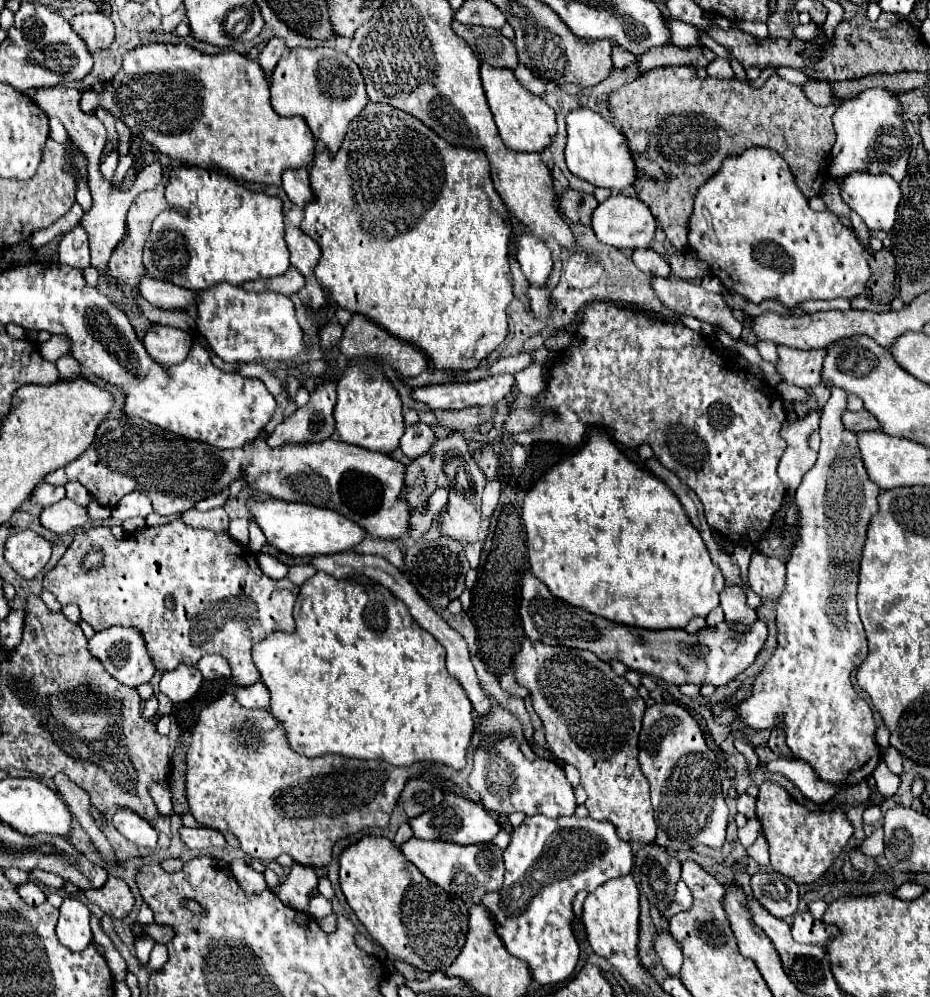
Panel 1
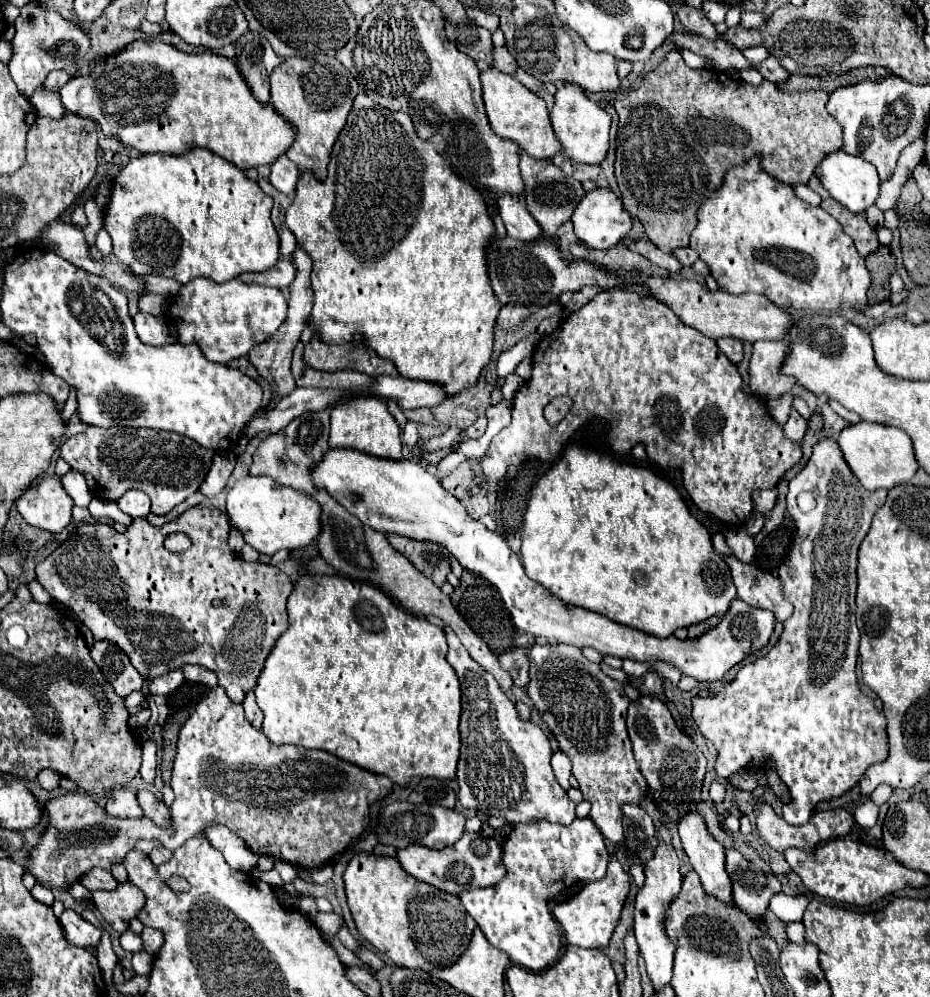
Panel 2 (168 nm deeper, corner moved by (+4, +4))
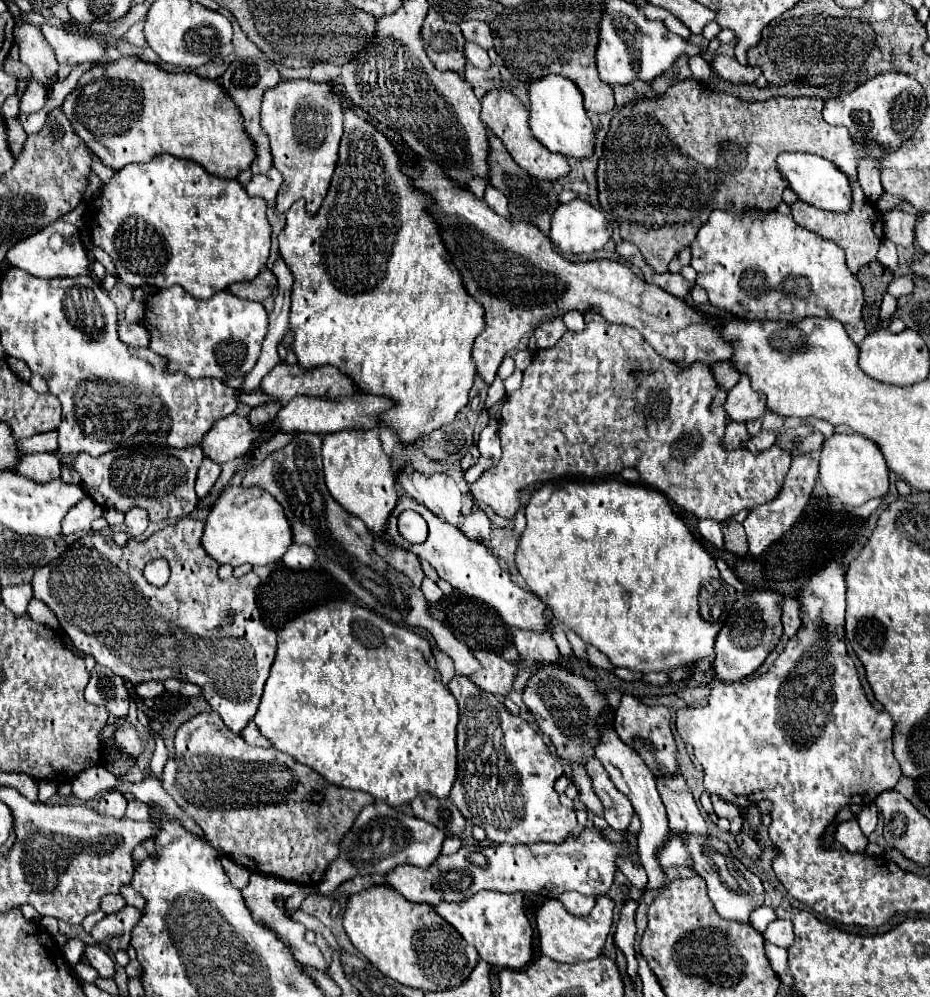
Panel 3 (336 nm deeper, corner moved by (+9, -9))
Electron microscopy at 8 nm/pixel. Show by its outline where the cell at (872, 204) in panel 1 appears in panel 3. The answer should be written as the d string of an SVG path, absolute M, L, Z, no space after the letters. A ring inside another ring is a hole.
M783 152L777 158L777 168L781 170L783 178L787 180L787 186L797 194L801 202L807 202L809 206L815 206L819 210L831 210L831 212L847 212L851 206L851 186L847 176L837 170L837 166L825 158L819 158L815 154L797 154L797 152Z

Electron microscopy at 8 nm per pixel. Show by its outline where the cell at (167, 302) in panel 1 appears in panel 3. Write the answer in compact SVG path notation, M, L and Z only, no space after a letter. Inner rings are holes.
M57 220L53 224L49 224L47 228L43 228L41 232L19 240L15 246L11 246L11 250L7 252L5 260L15 266L21 268L37 278L57 278L57 276L81 276L81 274L89 274L87 270L87 254L85 248L79 240L79 230L73 224L67 224L65 220Z

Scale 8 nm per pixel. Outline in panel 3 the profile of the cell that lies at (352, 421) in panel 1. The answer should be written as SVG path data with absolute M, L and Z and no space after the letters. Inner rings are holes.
M345 430L323 436L323 474L331 496L351 514L359 516L371 534L383 536L387 518L399 502L391 458L383 452L379 430Z

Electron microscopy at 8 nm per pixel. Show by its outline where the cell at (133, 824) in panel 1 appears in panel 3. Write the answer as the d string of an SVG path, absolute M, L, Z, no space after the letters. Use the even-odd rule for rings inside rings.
M111 790L111 792L107 792L107 794L103 794L99 798L97 812L105 814L105 816L113 816L113 818L123 818L125 808L127 808L125 796L121 792L117 792L117 790Z

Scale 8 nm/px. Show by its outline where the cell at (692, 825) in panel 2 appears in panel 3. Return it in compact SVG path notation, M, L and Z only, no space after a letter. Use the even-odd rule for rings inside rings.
M681 772L673 776L657 774L657 788L667 810L671 830L675 830L677 834L679 832L691 832L691 834L703 834L703 836L709 834L707 824Z

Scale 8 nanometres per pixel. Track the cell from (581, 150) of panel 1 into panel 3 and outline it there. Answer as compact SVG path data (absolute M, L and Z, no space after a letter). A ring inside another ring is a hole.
M547 74L527 86L529 92L529 128L531 134L551 152L559 152L563 156L571 158L583 158L593 154L593 144L595 144L595 130L593 124L583 108L583 96L579 88L555 74Z

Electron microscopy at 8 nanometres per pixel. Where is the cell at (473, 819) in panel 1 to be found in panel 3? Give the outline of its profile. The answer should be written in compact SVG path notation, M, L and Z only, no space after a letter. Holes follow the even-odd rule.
M375 800L361 810L351 830L339 842L339 856L331 860L331 866L327 866L327 874L323 876L323 882L319 884L319 892L329 894L337 890L341 882L351 880L353 876L389 874L395 866L401 866L401 864L429 868L439 856L443 840L445 840L445 834L437 826L431 826L429 822L423 822L415 816L407 816L391 808L389 804Z

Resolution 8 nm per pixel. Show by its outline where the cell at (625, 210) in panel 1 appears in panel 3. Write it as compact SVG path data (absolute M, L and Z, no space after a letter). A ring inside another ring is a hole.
M575 198L557 206L555 216L551 216L549 238L561 252L589 254L601 250L611 240L611 226L601 210L581 198Z

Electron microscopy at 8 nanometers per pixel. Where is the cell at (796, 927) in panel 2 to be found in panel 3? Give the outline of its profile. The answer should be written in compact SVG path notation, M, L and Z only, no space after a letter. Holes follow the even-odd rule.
M777 918L777 920L773 920L773 922L767 926L767 930L763 932L763 936L765 936L767 942L771 942L771 944L775 944L775 946L789 948L791 942L795 940L795 936L793 936L793 922L791 922L791 920L781 920L781 918Z

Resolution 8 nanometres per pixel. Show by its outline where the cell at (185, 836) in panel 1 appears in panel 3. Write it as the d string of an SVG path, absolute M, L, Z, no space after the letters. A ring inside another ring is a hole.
M131 800L127 804L127 814L125 816L131 818L131 820L149 820L149 806L139 802L139 800Z

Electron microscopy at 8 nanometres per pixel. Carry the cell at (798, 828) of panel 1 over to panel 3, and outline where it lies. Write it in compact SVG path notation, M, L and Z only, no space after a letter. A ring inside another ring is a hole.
M847 820L847 822L839 824L835 840L841 846L845 846L849 852L865 852L865 848L867 848L867 836L859 830L857 820Z

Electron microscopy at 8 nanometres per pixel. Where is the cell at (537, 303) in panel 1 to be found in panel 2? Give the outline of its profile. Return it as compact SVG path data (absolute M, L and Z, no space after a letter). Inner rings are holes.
M522 151L520 155L520 169L522 169L522 177L524 177L524 183L526 183L526 207L530 211L530 215L540 223L542 231L544 231L544 237L546 239L552 239L556 229L568 221L580 201L580 197L584 197L584 187L580 181L572 179L572 177L566 177L560 167L556 167L550 159L534 159L534 157L528 157L528 153Z

